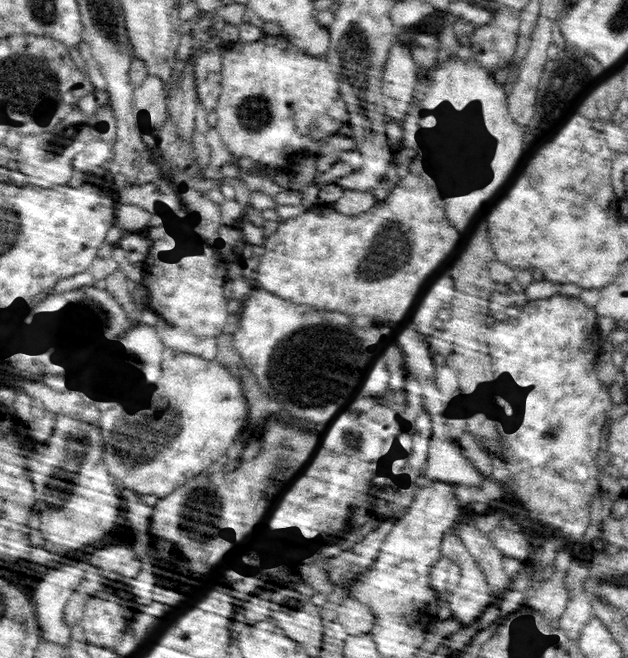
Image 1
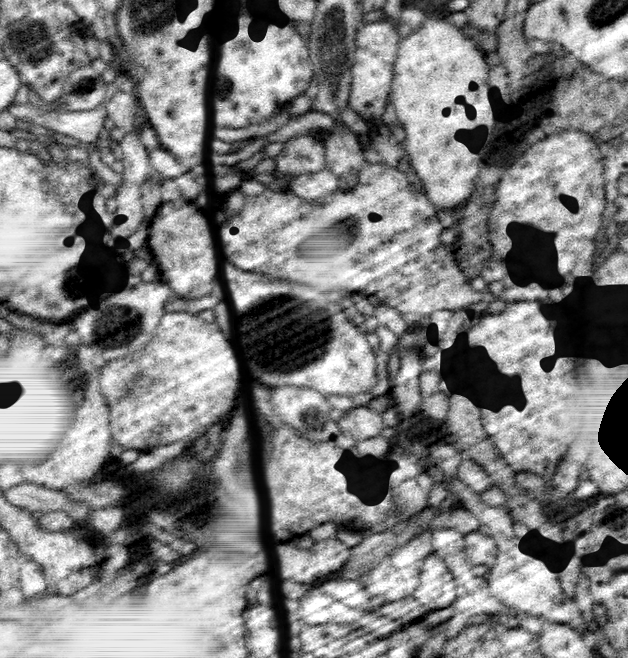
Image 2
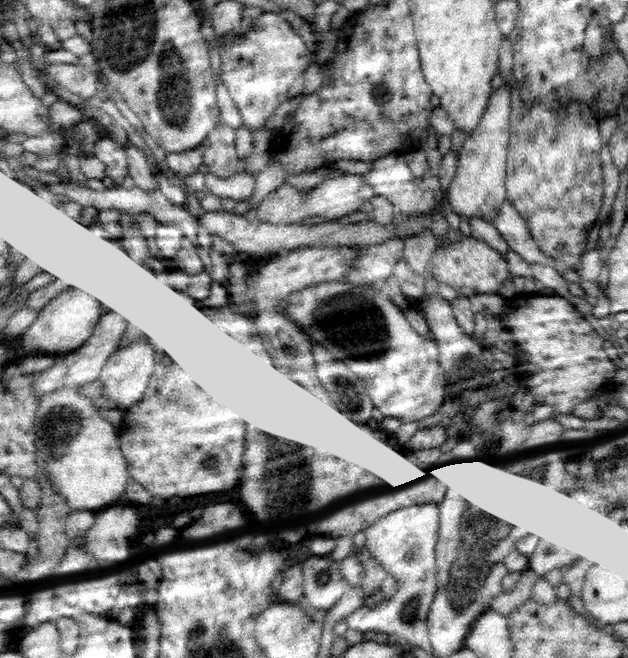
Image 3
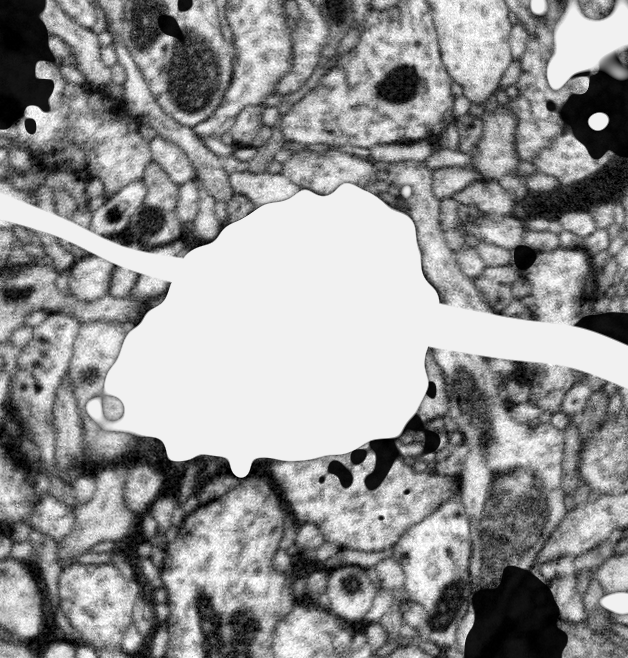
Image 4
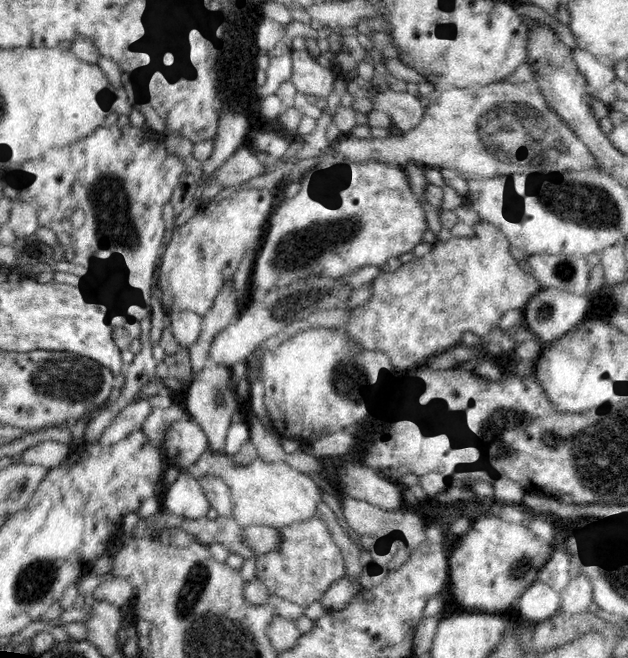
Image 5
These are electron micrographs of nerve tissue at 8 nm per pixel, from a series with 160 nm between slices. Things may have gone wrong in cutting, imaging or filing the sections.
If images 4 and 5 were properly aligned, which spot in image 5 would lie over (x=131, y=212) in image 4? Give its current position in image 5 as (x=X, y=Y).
(x=161, y=467)

